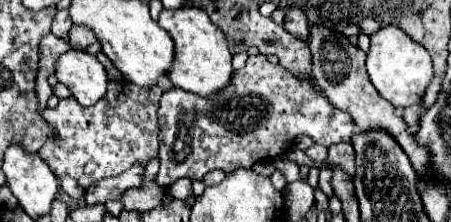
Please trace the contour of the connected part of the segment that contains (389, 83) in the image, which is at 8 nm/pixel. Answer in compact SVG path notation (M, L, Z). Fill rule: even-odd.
M396 25L382 27L374 35L370 35L370 51L366 59L366 69L376 91L394 107L408 107L408 105L420 103L434 77L432 59L428 51Z

